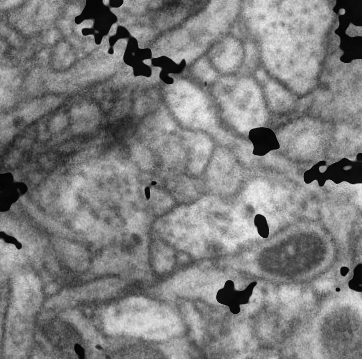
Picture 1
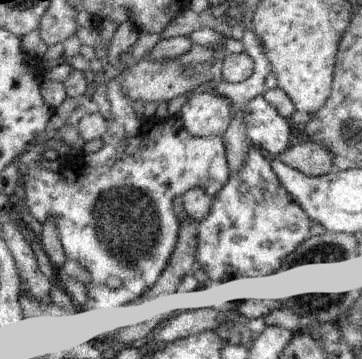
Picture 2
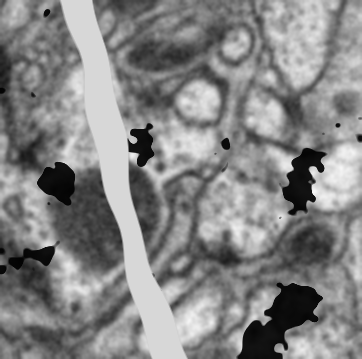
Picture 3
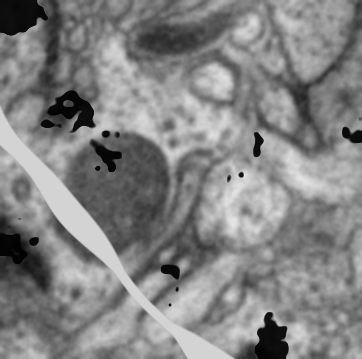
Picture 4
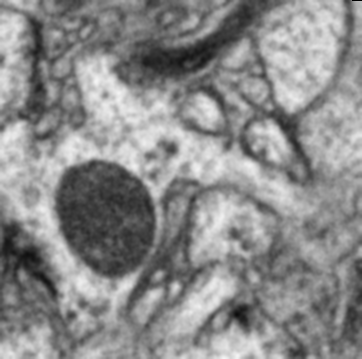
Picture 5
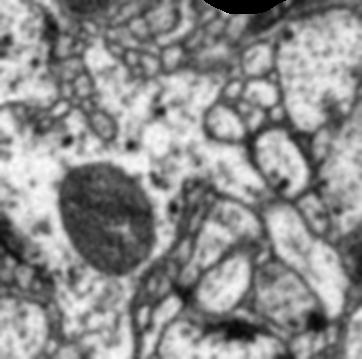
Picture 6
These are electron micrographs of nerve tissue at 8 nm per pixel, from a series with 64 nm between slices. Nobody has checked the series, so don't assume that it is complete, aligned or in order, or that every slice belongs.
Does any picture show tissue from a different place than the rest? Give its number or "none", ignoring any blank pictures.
none

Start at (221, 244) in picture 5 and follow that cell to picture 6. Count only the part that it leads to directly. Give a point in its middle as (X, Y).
(228, 223)

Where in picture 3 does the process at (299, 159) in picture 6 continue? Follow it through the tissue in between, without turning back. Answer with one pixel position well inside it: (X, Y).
(266, 119)

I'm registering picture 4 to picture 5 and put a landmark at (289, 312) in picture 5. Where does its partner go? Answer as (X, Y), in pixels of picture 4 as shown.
(305, 282)

